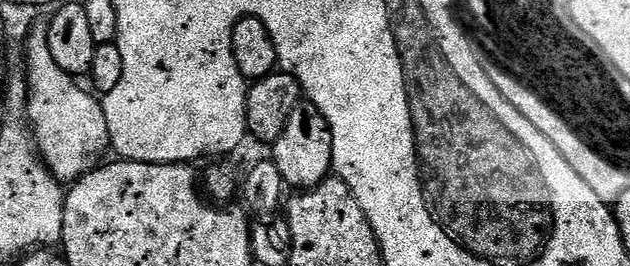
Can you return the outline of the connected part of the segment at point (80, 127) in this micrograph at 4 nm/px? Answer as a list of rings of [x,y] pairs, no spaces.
[[[45,24],[36,26],[26,41],[24,76],[28,86],[28,121],[43,164],[59,182],[73,183],[98,168],[102,152],[110,149],[108,119],[103,102],[93,92],[85,93],[71,74],[56,67],[46,30]]]

